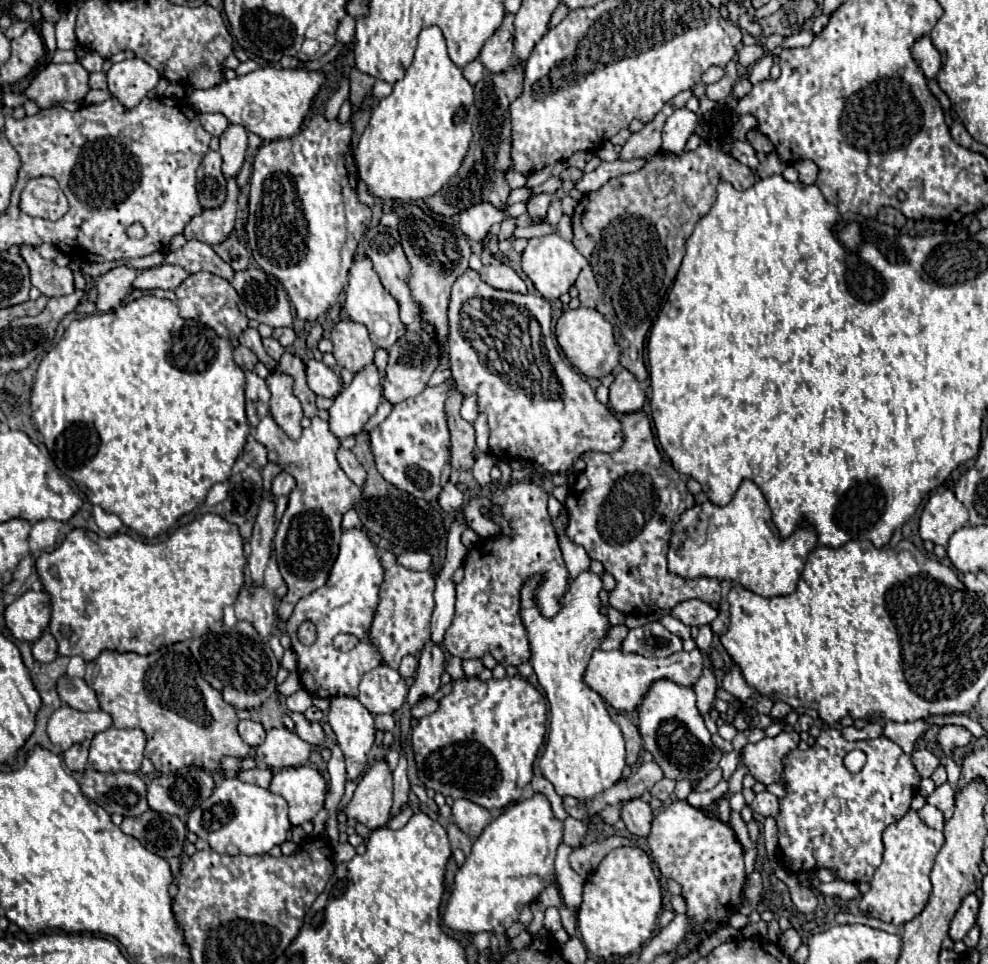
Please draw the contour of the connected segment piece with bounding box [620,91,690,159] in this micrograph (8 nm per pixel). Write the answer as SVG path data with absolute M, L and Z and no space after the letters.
M690 91L678 93L676 97L672 97L672 101L668 101L668 105L664 105L664 109L656 115L654 121L646 123L642 131L630 135L630 139L626 141L626 145L620 151L620 159L652 157L652 155L660 153L662 151L662 127L664 127L664 121L672 115L674 109L684 107L688 99L690 99Z

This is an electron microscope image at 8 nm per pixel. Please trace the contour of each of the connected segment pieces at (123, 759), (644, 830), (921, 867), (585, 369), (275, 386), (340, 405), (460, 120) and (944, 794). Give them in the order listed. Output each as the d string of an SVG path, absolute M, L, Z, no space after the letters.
M110 727L98 733L90 745L88 763L96 771L130 771L136 773L144 759L144 733L142 729L116 729Z
M632 799L622 807L622 819L626 823L626 829L634 839L644 839L650 833L652 823L652 809L648 803L640 799Z
M908 811L900 821L886 827L882 841L884 841L882 865L876 869L870 881L870 891L860 897L858 907L868 917L878 917L880 921L900 927L912 921L912 917L916 917L928 901L928 895L932 891L930 871L936 853L944 845L944 835L942 831L926 827L918 819L916 811Z
M580 307L576 311L568 309L562 313L562 317L556 321L556 339L568 361L586 377L604 377L612 373L620 361L620 349L614 341L614 329L604 319L602 313L594 309Z
M270 373L266 383L272 393L270 415L292 441L298 441L302 433L302 427L300 427L302 407L300 407L300 401L292 393L292 383L294 383L292 377Z
M372 363L354 375L352 383L336 397L334 405L328 409L330 431L340 441L358 435L364 429L364 423L380 405L380 401L382 401L382 385L378 371Z
M438 27L422 29L412 65L406 69L404 79L394 83L394 91L372 109L368 127L364 129L354 153L358 175L366 183L368 193L378 199L392 199L396 203L410 203L432 197L432 193L440 191L446 181L460 169L472 139L474 117L474 89L448 57L442 31Z
M944 783L944 785L936 787L932 795L928 795L928 797L926 797L926 803L934 805L934 807L936 807L936 809L940 809L942 813L946 813L946 811L954 805L954 795L956 795L956 793L954 793L954 789L952 789L948 783Z

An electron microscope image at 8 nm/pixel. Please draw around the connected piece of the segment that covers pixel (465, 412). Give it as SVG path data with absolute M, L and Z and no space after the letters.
M472 395L472 397L464 397L460 415L462 415L468 423L474 425L474 421L476 421L476 417L478 417L478 407L476 407L476 397L474 397L474 395Z

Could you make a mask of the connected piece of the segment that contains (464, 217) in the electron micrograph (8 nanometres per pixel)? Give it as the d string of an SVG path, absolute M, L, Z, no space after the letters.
M480 203L460 213L460 229L468 239L482 241L494 223L502 223L504 219L510 219L510 217L518 219L518 215L522 213L526 213L524 203L510 205L506 211L500 211L490 203Z

